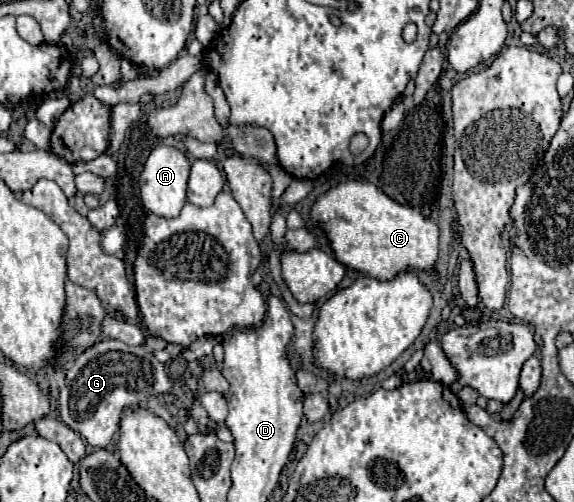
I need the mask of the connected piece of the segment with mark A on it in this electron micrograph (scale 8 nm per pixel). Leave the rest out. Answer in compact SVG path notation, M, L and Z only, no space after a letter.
M168 145L154 147L140 173L140 199L144 207L150 213L160 215L160 217L176 217L180 213L180 207L184 207L186 203L188 173L190 173L190 161L186 153Z

